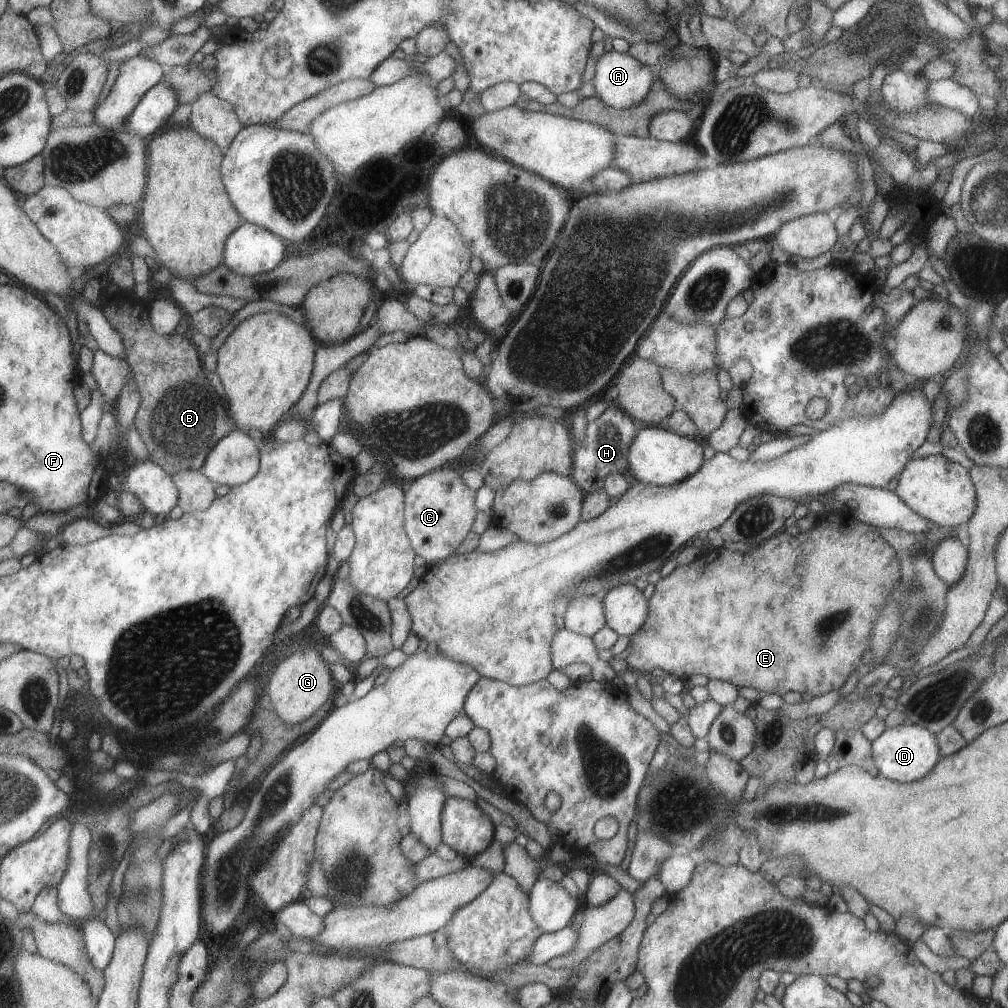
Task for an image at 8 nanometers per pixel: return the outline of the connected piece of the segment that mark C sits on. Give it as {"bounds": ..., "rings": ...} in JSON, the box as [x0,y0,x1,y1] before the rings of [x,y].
{"bounds":[403,465,478,564],"rings":[[[449,465],[411,482],[404,494],[403,529],[413,552],[423,558],[425,564],[442,562],[456,553],[478,512],[474,506],[475,493],[463,486],[459,474]]]}

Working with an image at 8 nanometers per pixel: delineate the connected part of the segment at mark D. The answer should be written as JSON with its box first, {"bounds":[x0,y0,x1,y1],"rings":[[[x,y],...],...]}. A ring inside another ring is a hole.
{"bounds":[870,725,940,783],"rings":[[[917,725],[886,728],[870,742],[870,747],[878,774],[898,783],[910,783],[925,777],[940,758],[935,735]]]}

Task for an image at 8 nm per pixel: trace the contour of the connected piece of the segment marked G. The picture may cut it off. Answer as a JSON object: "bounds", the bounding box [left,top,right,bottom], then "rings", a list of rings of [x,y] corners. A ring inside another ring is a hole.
{"bounds":[264,648,333,725],"rings":[[[299,648],[275,666],[267,680],[267,699],[264,705],[275,715],[289,725],[295,725],[307,720],[314,714],[323,702],[331,696],[333,681],[328,665],[323,662],[318,648]]]}

